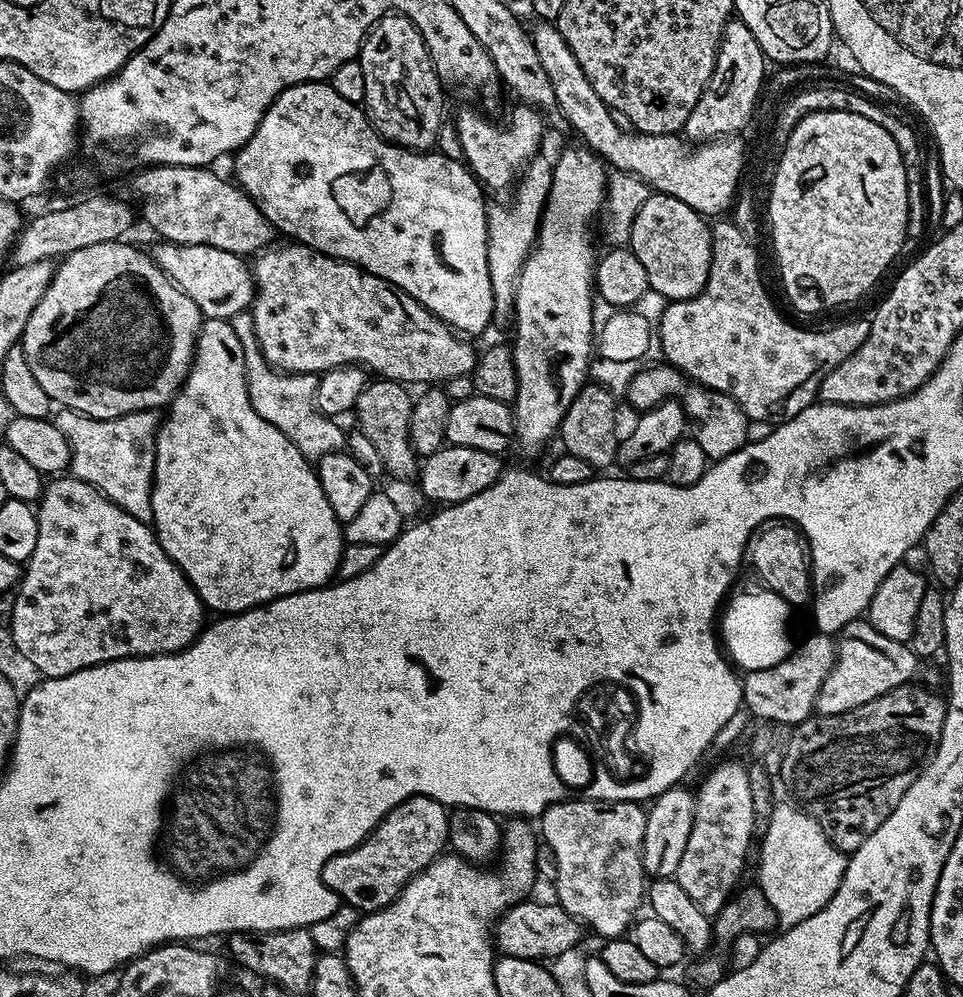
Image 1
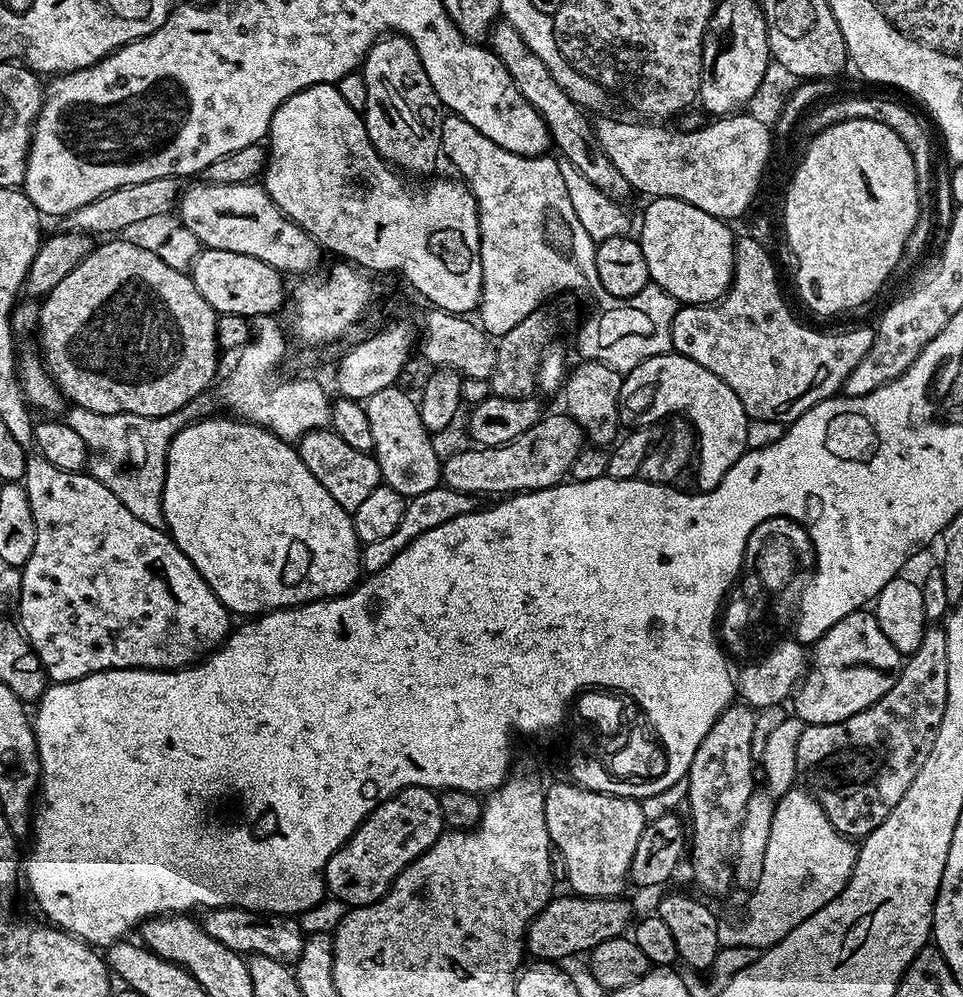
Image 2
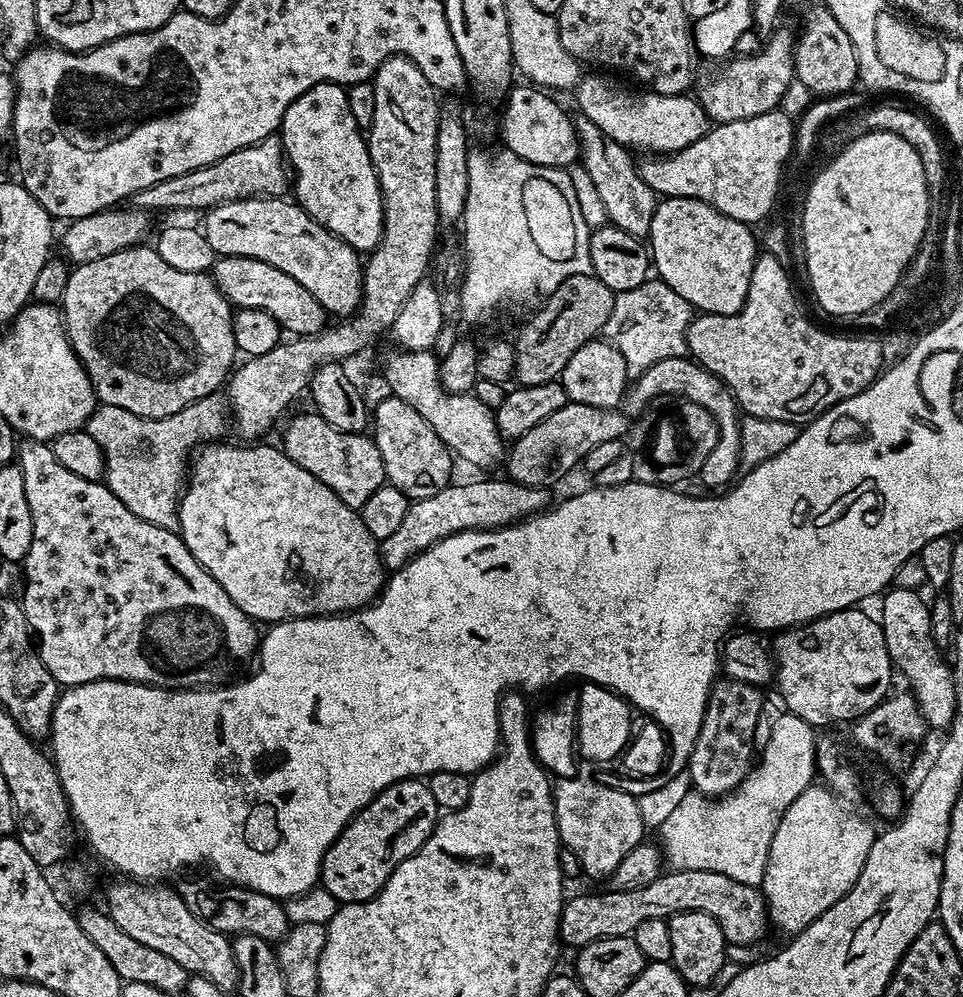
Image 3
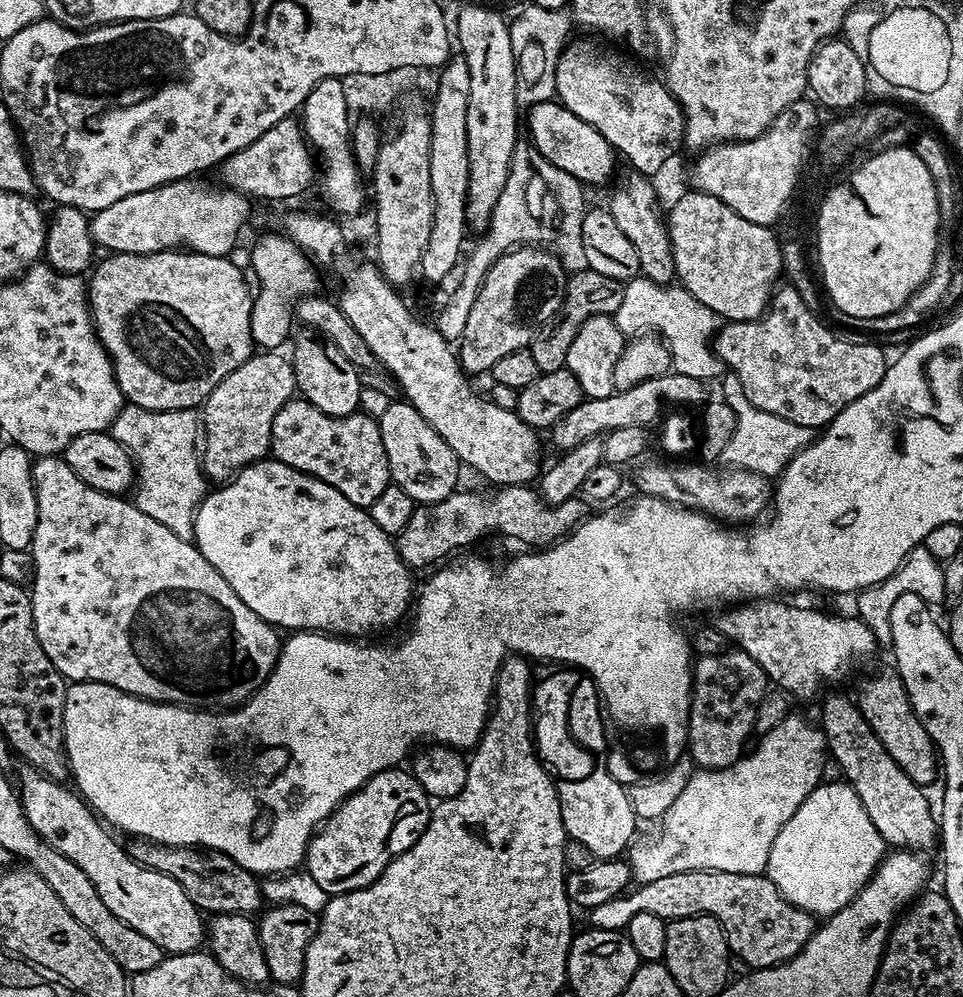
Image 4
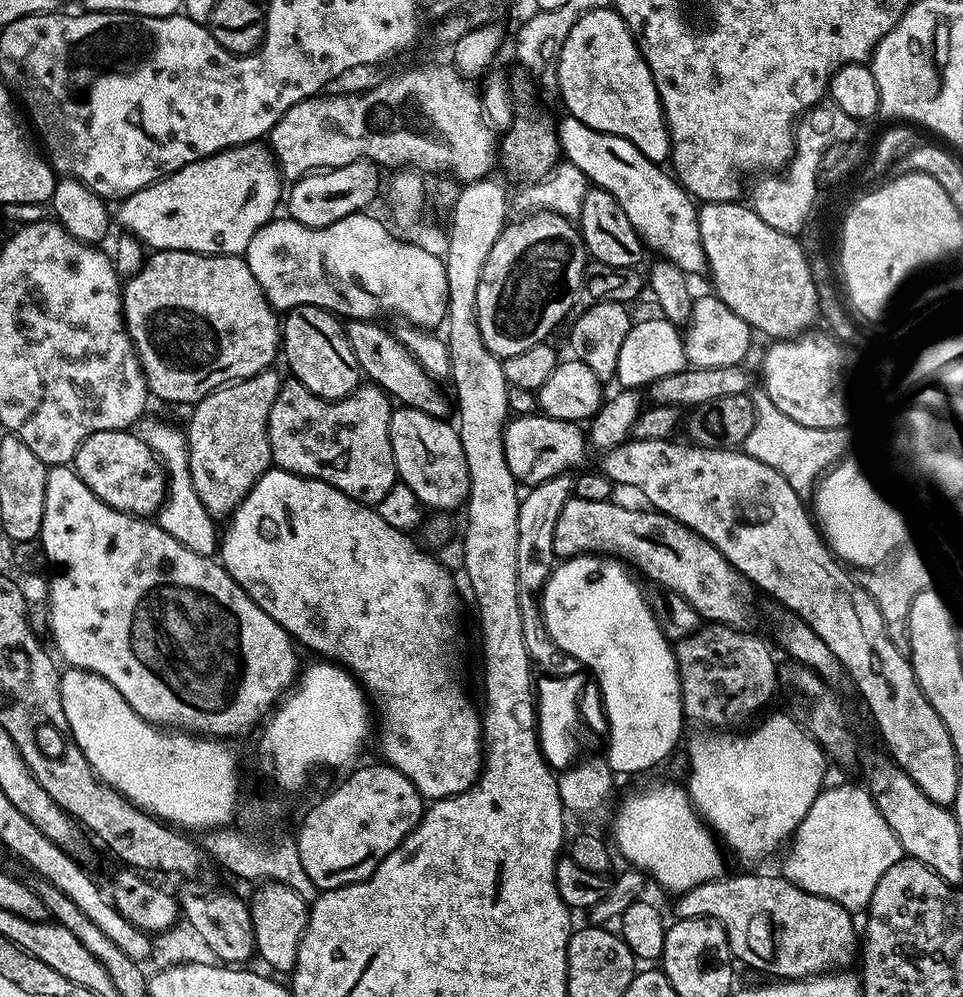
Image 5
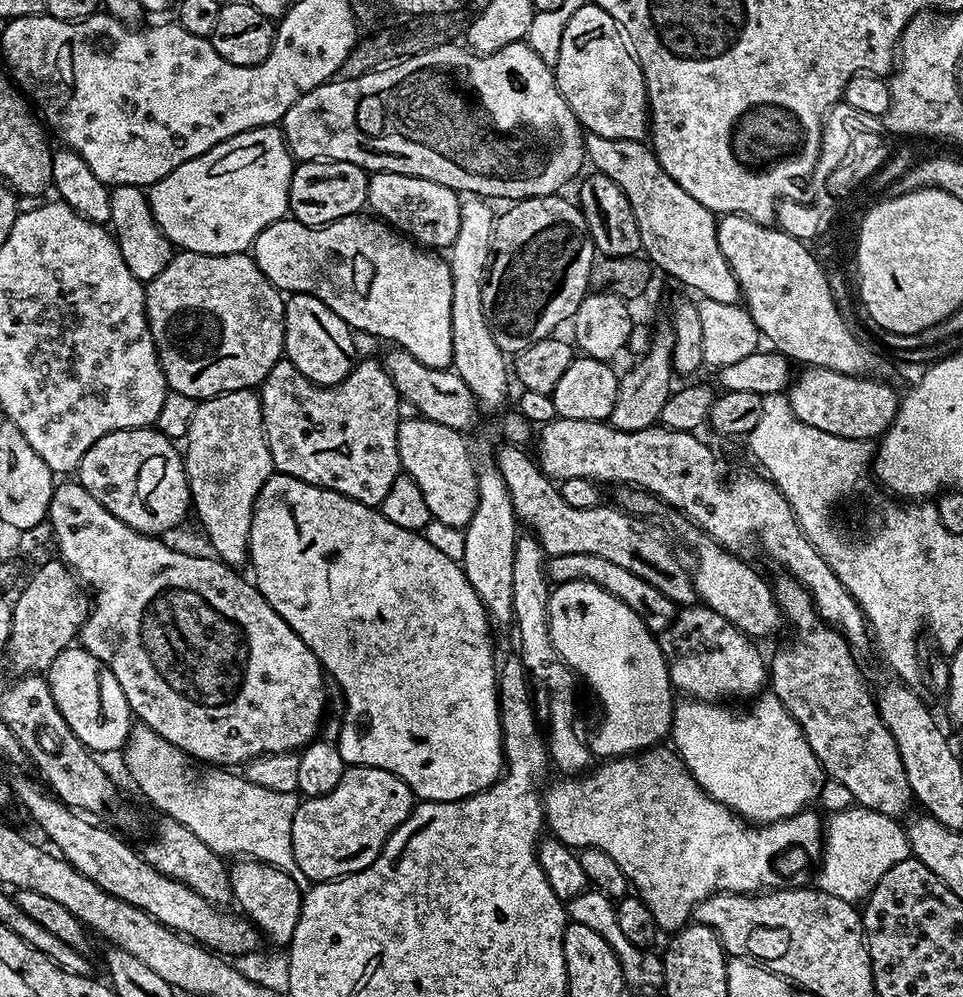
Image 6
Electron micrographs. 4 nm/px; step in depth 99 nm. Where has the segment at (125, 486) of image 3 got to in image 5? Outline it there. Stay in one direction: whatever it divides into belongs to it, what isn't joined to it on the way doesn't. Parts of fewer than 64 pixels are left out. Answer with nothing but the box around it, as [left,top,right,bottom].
[138,420,218,557]

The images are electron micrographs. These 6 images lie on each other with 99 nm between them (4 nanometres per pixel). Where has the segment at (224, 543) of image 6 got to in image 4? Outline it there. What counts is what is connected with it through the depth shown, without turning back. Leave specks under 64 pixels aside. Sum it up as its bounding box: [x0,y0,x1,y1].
[202,350,297,482]

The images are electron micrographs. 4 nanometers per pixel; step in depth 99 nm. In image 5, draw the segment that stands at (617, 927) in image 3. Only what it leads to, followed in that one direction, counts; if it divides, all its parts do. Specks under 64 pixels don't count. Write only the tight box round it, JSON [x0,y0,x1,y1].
[676,874,858,980]

